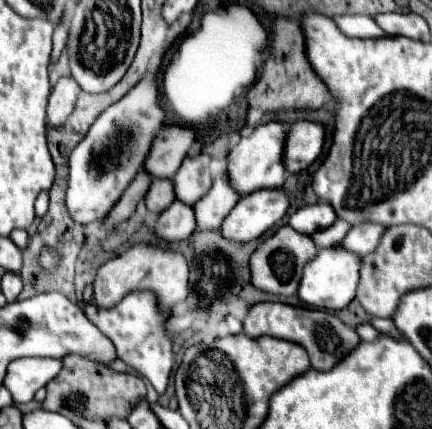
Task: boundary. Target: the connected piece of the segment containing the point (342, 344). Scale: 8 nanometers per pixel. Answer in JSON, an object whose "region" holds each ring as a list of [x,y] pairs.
{"region":[[[269,301],[255,303],[253,307],[249,307],[243,319],[243,333],[253,339],[263,335],[273,335],[277,339],[303,345],[309,353],[311,367],[317,371],[331,371],[341,359],[345,359],[361,343],[361,337],[357,335],[357,331],[329,311],[291,307],[285,303],[269,303]]]}

